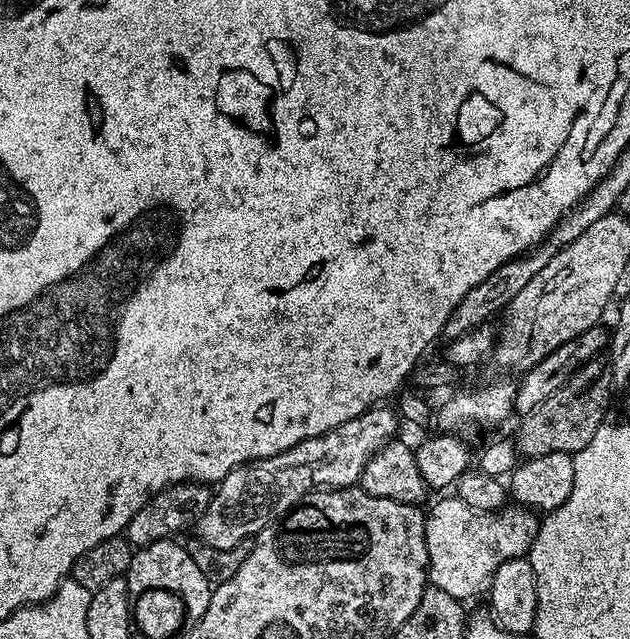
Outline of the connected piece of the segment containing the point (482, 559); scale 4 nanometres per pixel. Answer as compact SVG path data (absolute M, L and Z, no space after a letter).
M451 495L446 499L440 500L432 509L428 511L427 521L426 521L426 547L429 549L429 559L430 566L428 568L428 579L429 582L440 589L444 589L446 593L450 596L454 596L457 599L461 599L463 601L468 601L472 595L481 591L486 586L489 586L490 581L494 578L495 571L499 569L500 565L504 563L504 561L512 560L511 555L502 555L502 543L506 543L506 527L502 527L502 517L498 512L496 514L492 514L489 511L478 511L472 509L470 505L468 505L463 499L459 499L456 495Z

